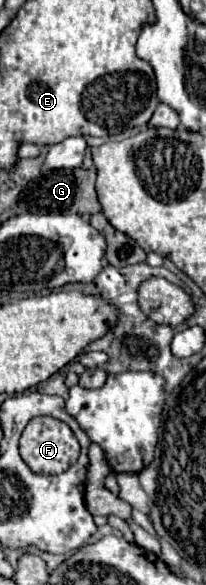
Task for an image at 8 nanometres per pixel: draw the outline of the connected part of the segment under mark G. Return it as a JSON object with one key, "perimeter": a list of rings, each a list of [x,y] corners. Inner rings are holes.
{"perimeter":[[[74,168],[74,170],[50,170],[30,182],[30,186],[22,192],[22,206],[28,212],[46,212],[46,214],[82,214],[92,216],[102,210],[96,198],[96,170],[90,168]]]}

